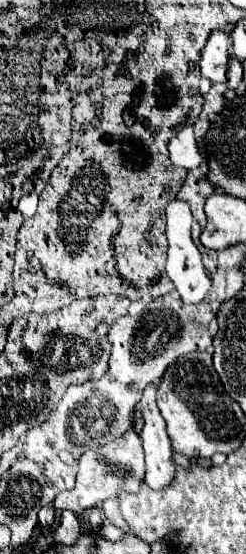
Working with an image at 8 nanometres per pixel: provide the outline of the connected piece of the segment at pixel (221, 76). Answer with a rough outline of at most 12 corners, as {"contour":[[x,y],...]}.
{"contour":[[213,30],[201,50],[201,76],[225,82],[229,36]]}

